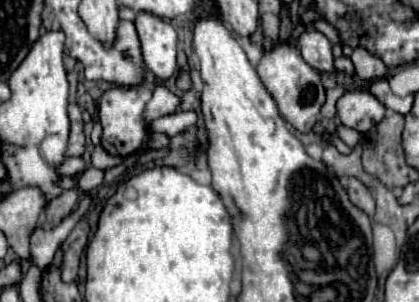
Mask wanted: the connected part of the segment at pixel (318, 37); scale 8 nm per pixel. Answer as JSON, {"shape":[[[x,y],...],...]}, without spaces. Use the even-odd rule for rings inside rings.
{"shape":[[[306,29],[300,39],[298,39],[298,45],[300,45],[300,51],[302,51],[302,57],[304,61],[318,69],[318,71],[334,71],[334,57],[332,57],[332,45],[330,41],[320,33],[320,31],[314,31],[314,29]]]}

